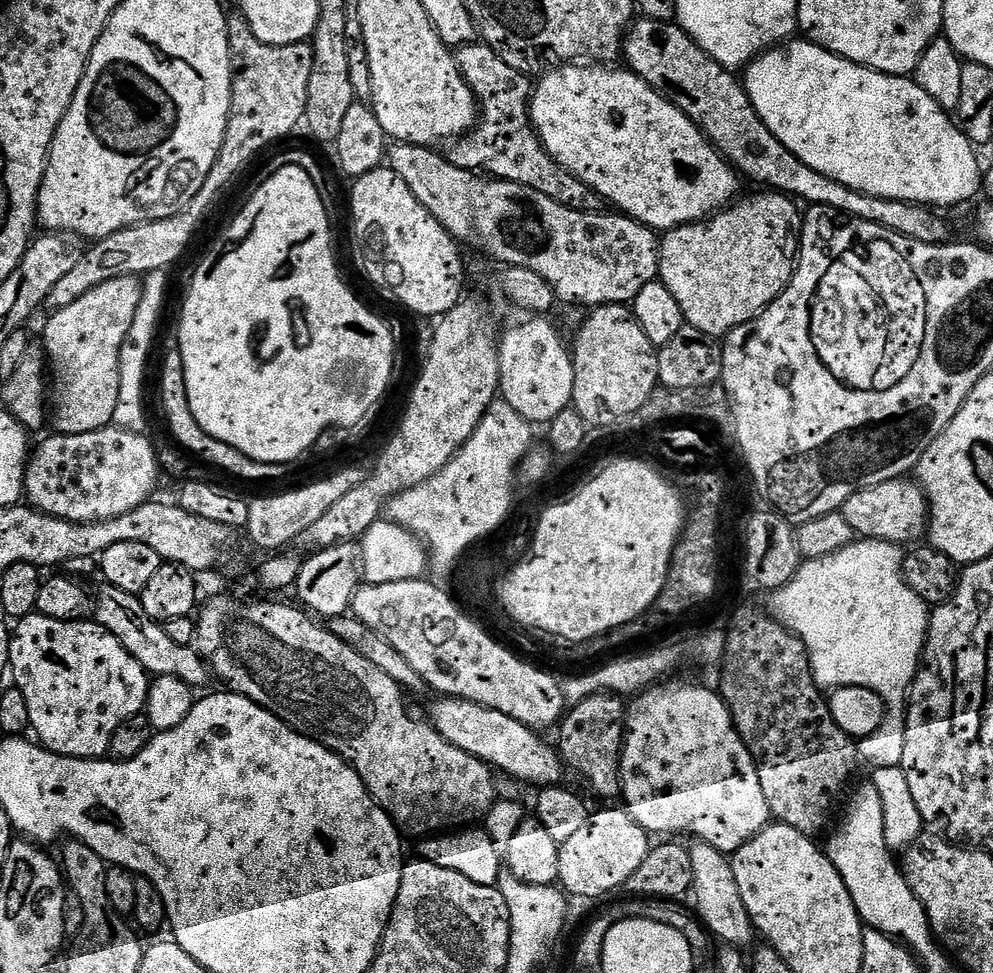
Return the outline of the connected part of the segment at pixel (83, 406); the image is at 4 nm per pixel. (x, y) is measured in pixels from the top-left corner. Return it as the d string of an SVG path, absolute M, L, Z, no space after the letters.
M137 277L110 278L90 290L90 294L82 294L82 298L66 306L66 310L58 310L47 317L42 348L50 365L50 392L56 395L54 424L56 420L57 433L86 434L113 423L114 406L118 406L120 347L130 330L130 322L134 322L143 293Z

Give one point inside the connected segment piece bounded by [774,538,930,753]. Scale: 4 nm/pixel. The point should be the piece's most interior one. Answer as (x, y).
(862, 625)

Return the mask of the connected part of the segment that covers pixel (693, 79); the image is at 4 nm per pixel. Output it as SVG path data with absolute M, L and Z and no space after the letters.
M637 19L626 33L622 56L625 61L628 59L627 67L631 71L700 127L717 152L741 177L749 176L765 189L785 193L797 201L805 200L804 204L808 206L821 204L838 211L859 213L869 217L871 223L890 226L898 234L923 244L946 244L953 239L951 226L931 207L867 196L842 186L842 182L826 178L826 174L818 174L818 170L810 170L806 162L790 154L790 150L770 134L762 118L758 118L743 83L737 77L735 80L732 77L735 75L718 61L711 60L679 23Z

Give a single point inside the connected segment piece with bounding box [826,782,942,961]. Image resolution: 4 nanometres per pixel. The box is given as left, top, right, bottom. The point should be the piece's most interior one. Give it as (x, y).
(882, 897)

